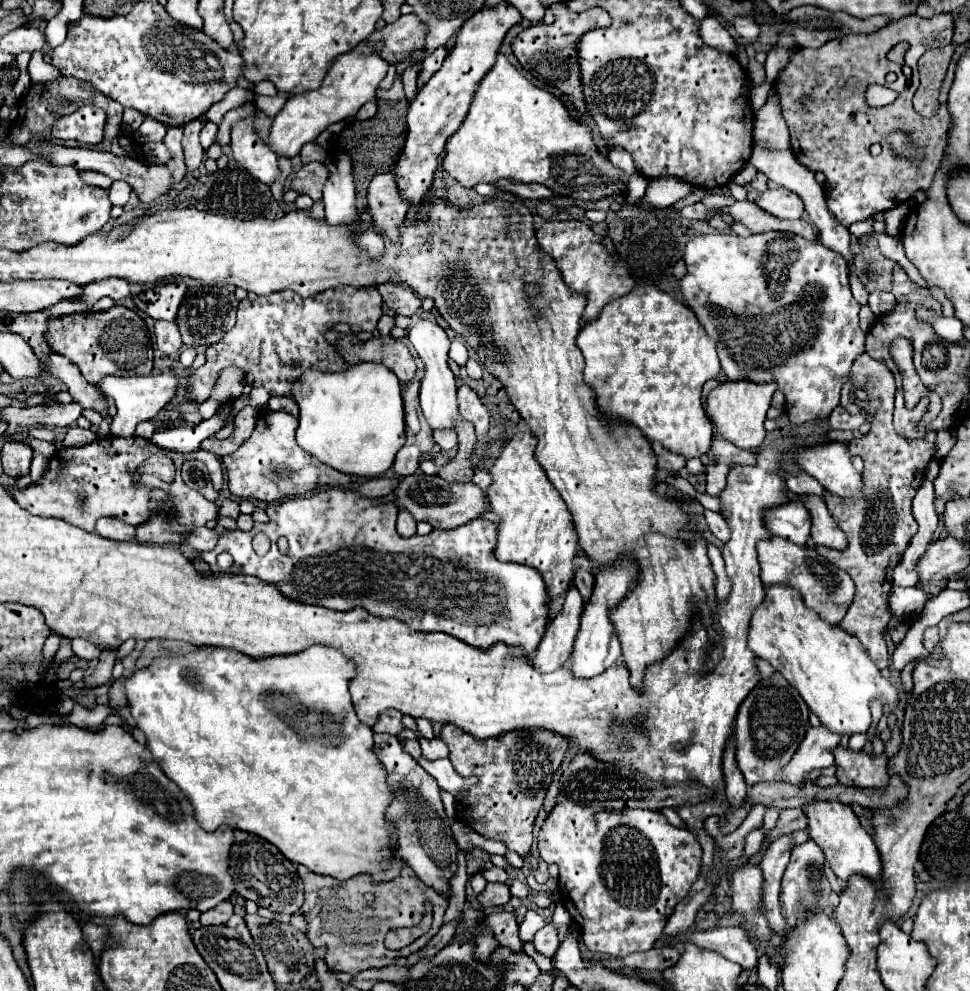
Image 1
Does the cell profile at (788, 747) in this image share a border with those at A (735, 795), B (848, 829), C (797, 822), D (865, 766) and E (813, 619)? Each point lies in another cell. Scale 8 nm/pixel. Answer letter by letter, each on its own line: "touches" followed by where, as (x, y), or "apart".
A: touches (736, 760)
B: apart
C: apart
D: apart
E: touches (795, 689)

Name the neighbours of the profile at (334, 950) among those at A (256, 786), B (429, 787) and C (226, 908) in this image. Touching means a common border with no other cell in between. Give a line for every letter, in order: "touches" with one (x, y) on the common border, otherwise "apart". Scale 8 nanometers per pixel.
A: touches (350, 877)
B: touches (425, 883)
C: apart

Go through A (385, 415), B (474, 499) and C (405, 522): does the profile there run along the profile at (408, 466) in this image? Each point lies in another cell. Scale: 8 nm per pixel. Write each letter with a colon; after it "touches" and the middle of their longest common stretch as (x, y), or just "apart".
A: touches (396, 453)
B: touches (409, 475)
C: apart

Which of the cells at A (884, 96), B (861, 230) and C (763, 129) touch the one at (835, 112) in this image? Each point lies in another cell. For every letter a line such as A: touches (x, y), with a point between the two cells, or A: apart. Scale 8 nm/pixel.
A: touches (881, 106)
B: touches (859, 221)
C: touches (783, 116)

